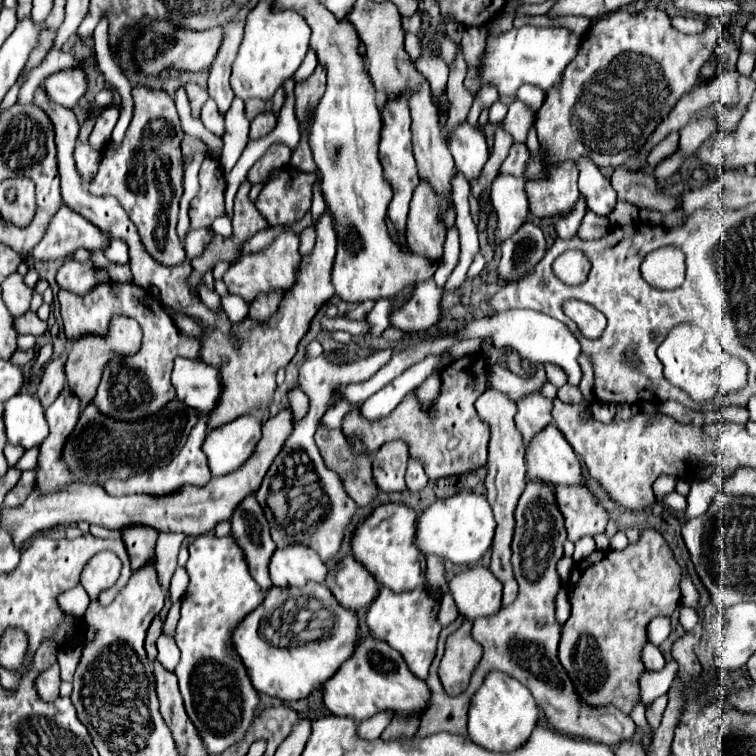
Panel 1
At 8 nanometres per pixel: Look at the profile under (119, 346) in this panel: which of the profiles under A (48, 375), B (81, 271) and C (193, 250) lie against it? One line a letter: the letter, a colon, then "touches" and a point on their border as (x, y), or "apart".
A: touches (64, 371)
B: apart
C: apart

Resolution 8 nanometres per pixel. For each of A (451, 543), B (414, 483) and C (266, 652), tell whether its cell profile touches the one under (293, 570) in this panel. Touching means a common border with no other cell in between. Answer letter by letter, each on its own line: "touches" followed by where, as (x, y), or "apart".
A: apart
B: apart
C: touches (298, 587)

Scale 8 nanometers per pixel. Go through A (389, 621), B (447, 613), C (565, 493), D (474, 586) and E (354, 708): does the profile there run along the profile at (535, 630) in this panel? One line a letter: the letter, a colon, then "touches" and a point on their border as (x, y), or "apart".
A: touches (434, 655)
B: touches (452, 621)
C: touches (559, 511)
D: touches (488, 615)
E: touches (428, 699)

